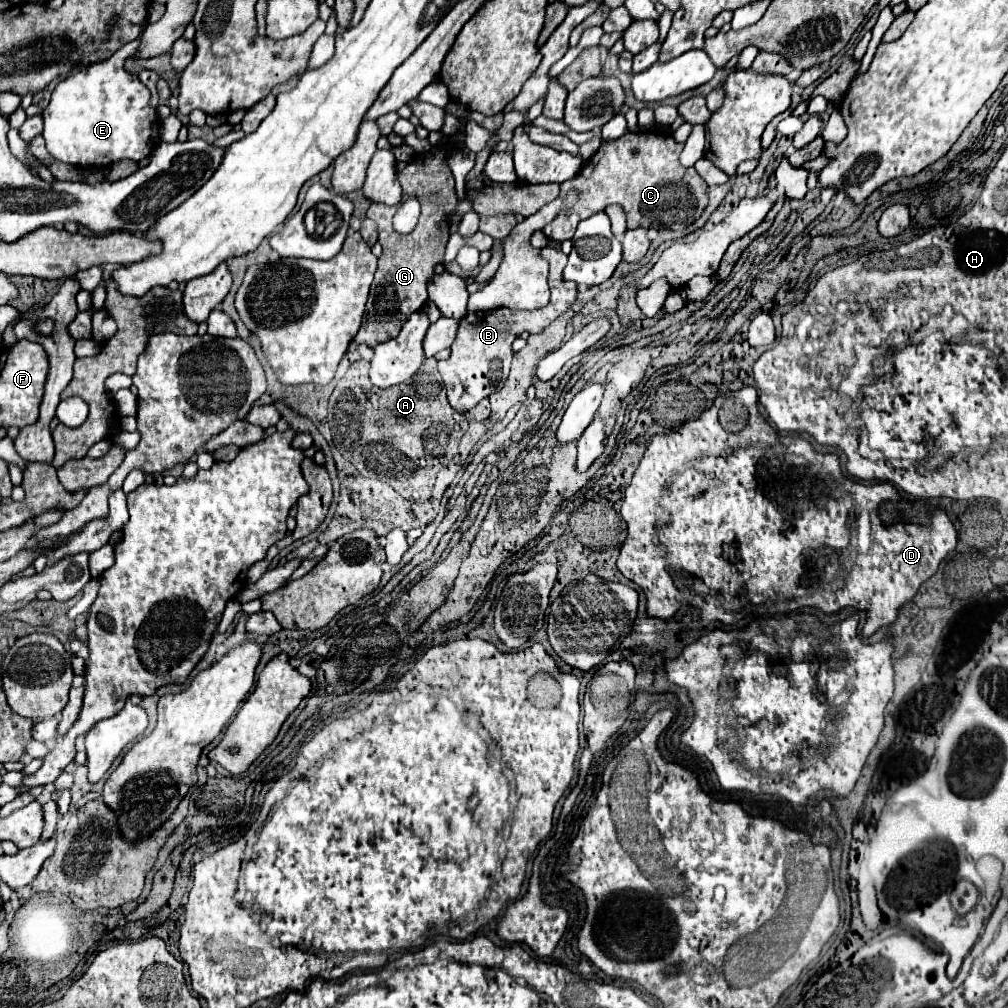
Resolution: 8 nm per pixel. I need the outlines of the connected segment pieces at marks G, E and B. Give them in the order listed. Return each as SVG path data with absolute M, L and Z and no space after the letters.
M433 147L431 153L423 153L421 157L417 157L417 161L409 163L397 175L403 185L403 199L413 197L421 203L419 223L413 233L401 235L391 227L391 219L397 207L371 205L367 209L367 217L379 223L379 243L383 245L383 253L379 257L379 267L375 271L361 329L355 335L355 345L365 343L369 347L375 347L389 339L395 339L409 315L421 309L427 301L427 279L431 279L435 265L443 263L445 245L449 239L447 221L455 213L453 203L457 201L453 173L447 165L449 151L451 147Z
M144 22L138 38L123 45L113 57L109 57L101 63L89 65L87 69L67 77L65 81L61 81L55 87L51 101L49 101L47 109L43 111L43 121L45 121L43 137L47 141L47 151L57 161L63 161L63 163L69 163L75 167L83 167L83 169L107 169L107 167L111 167L111 163L121 161L121 159L141 161L153 153L155 143L159 145L159 117L157 117L157 111L151 107L151 93L139 81L137 75L127 73L123 69L125 59L135 54L140 37L147 25L148 22Z
M551 247L541 249L541 255L549 261L551 298L545 309L535 309L535 311L493 309L493 311L469 313L459 321L457 337L451 345L451 357L447 361L439 361L439 373L443 377L449 403L455 411L465 413L473 409L481 399L499 391L507 381L511 359L513 359L511 343L524 331L529 334L541 333L551 321L555 321L561 313L565 313L575 303L577 285L563 279L563 267L567 263L567 255Z

